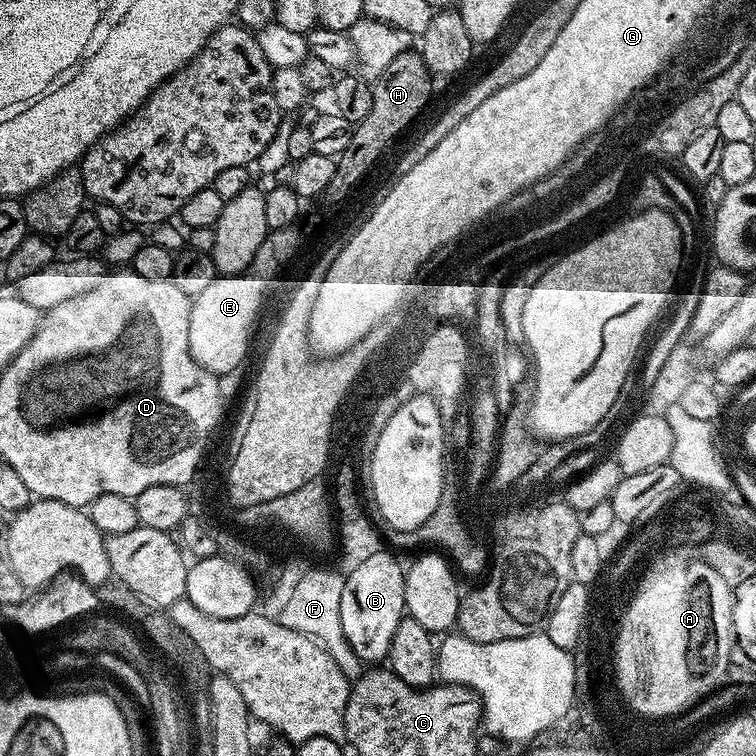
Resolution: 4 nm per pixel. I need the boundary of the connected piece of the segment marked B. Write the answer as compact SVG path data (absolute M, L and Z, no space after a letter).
M388 550L371 555L362 566L358 566L353 572L347 573L344 577L341 596L341 620L342 631L346 641L354 650L354 654L363 661L365 665L372 666L383 661L390 650L390 642L394 638L394 630L398 622L404 619L406 609L404 607L404 573L405 569L391 556L393 553Z

